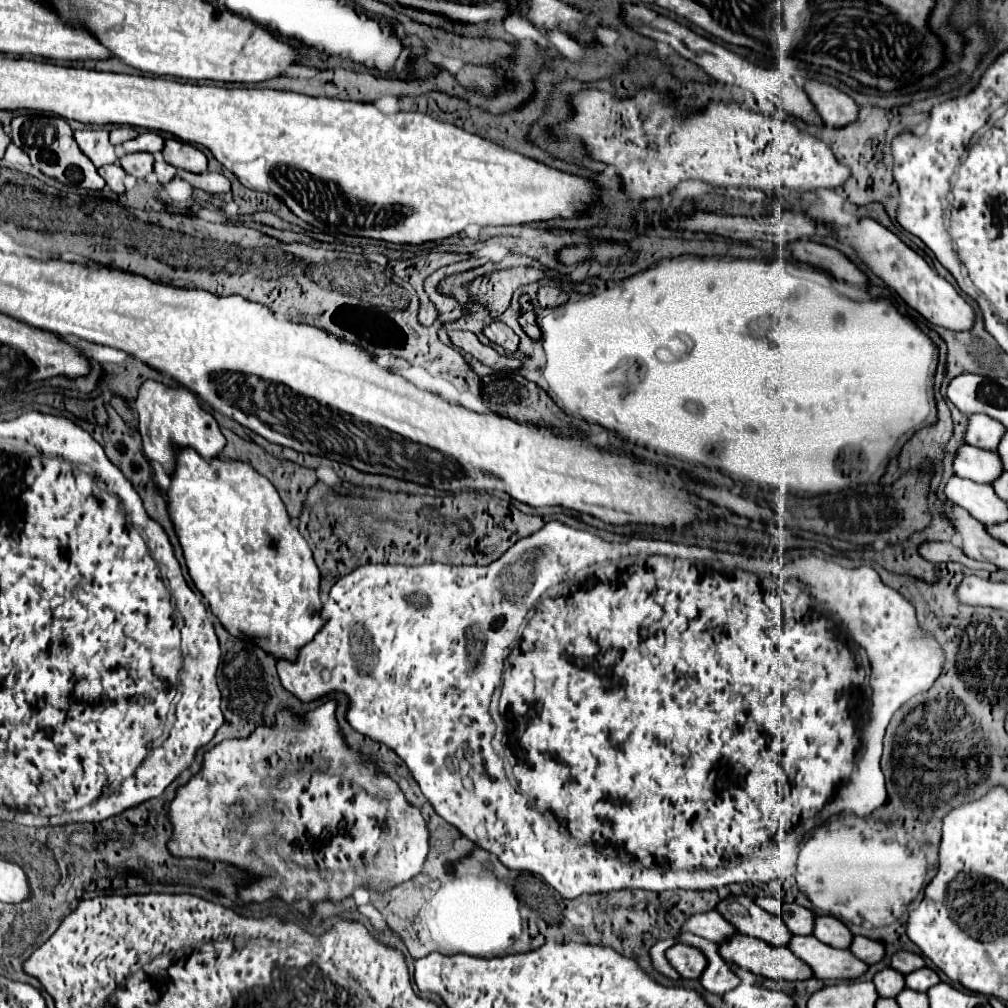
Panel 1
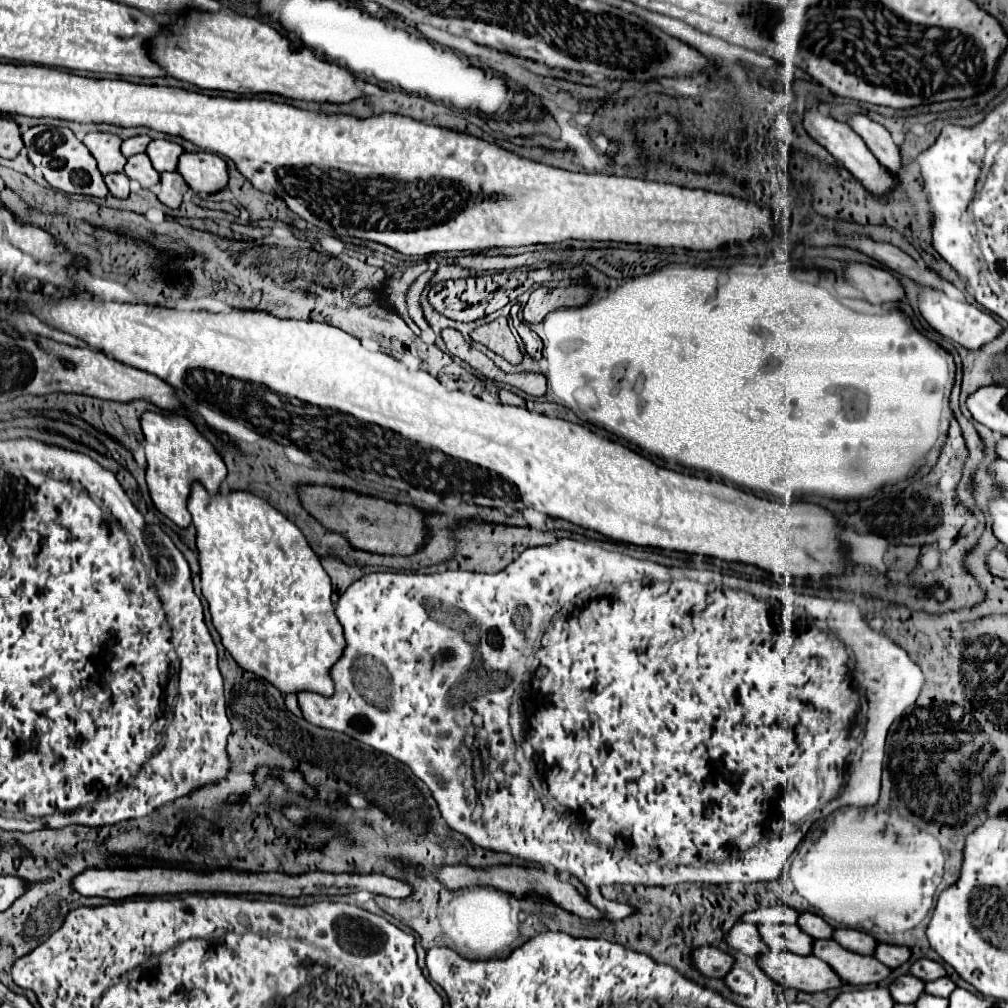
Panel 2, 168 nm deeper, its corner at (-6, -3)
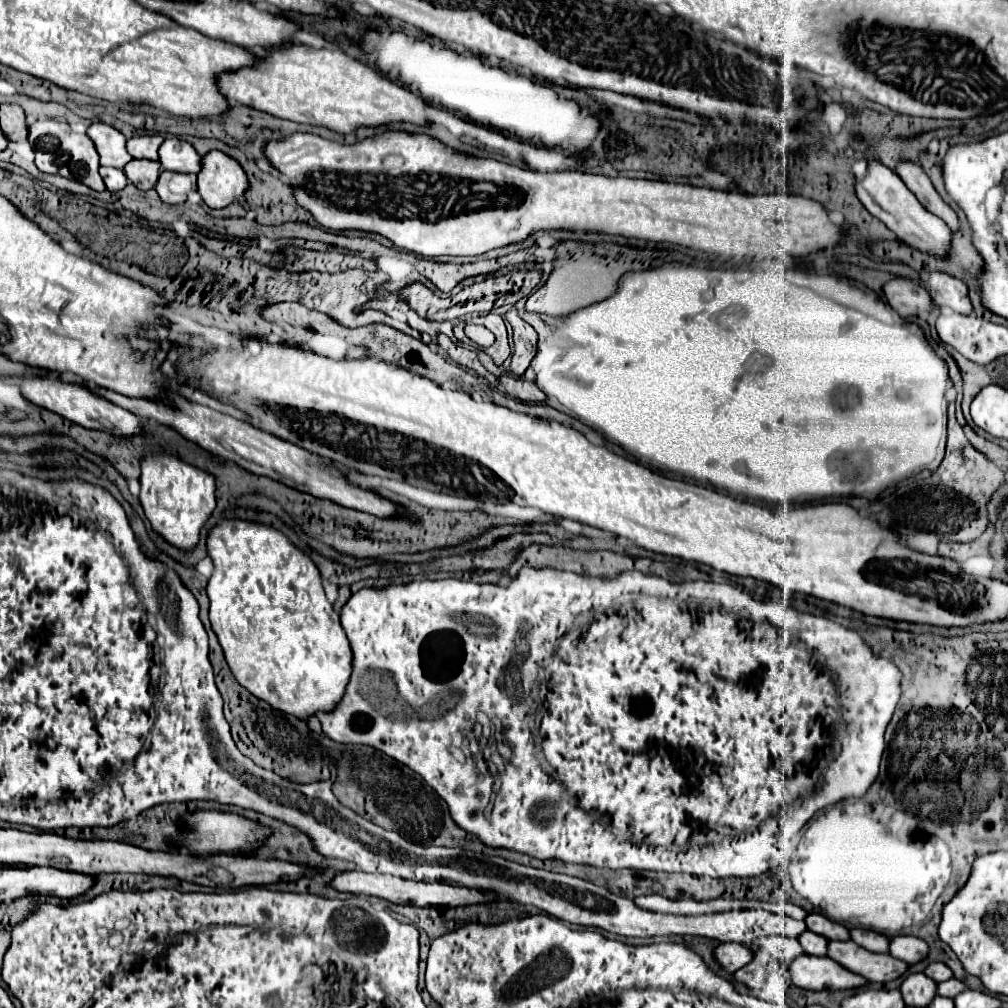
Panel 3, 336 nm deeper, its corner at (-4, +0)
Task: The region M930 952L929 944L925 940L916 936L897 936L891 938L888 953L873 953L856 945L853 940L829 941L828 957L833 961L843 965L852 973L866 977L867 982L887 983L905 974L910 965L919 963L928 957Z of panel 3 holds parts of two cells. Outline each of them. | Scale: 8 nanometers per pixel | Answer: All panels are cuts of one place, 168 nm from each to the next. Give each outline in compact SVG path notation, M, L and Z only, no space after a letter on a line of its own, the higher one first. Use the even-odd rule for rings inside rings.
M897 936L891 938L889 954L896 959L902 959L910 965L919 963L928 957L929 944L916 936Z
M853 940L847 941L829 941L828 944L828 957L833 961L843 965L845 969L849 969L852 973L858 973L859 975L866 977L867 982L873 983L887 983L893 981L898 977L905 974L909 969L909 964L902 959L896 959L888 953L873 953L864 949L859 945L856 945Z

